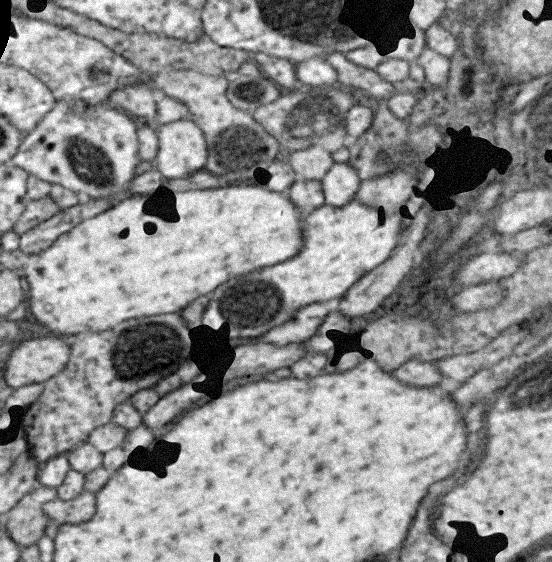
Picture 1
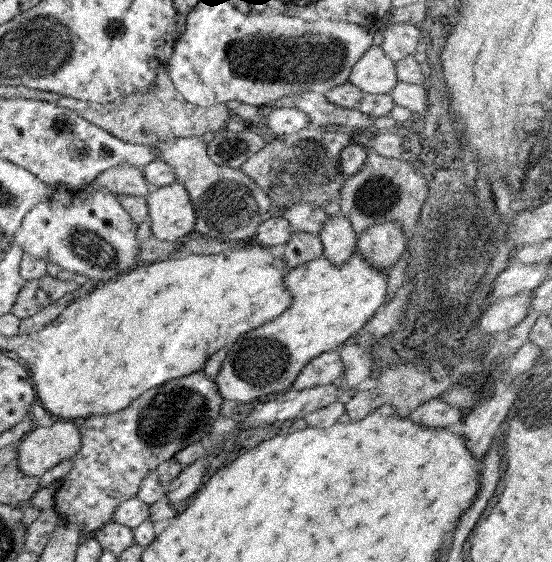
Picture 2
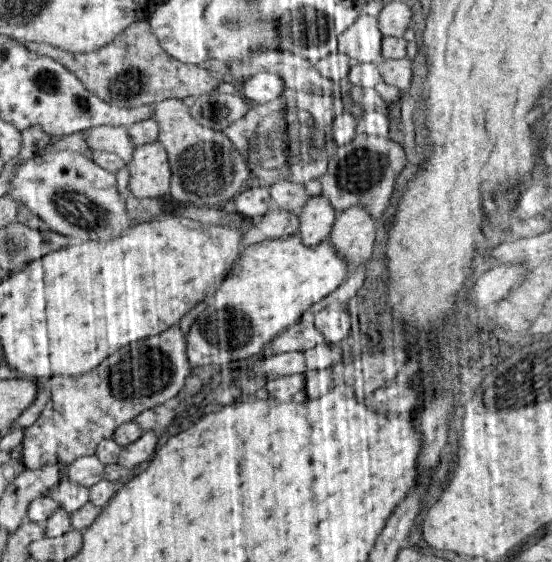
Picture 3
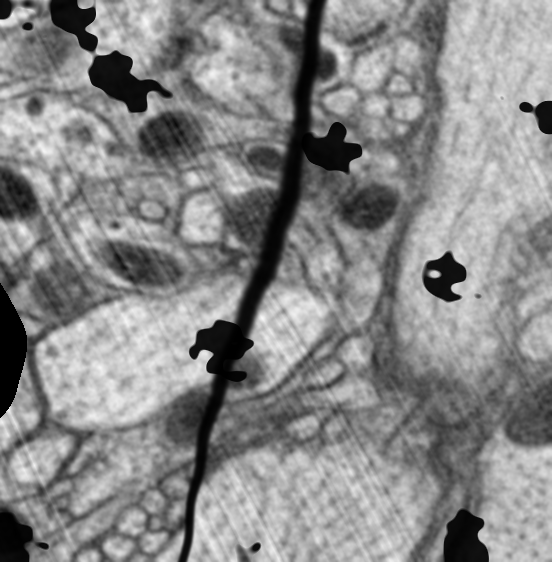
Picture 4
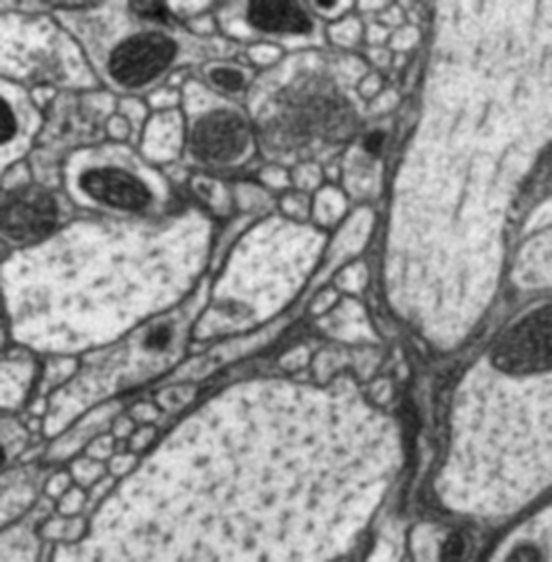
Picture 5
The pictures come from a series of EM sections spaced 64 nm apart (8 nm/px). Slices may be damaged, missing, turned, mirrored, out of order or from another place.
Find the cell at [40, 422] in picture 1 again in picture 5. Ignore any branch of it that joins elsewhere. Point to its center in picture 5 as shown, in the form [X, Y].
[149, 351]

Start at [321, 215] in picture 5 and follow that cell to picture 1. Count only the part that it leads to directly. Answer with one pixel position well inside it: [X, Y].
[341, 184]

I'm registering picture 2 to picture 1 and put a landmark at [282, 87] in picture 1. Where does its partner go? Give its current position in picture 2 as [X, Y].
[262, 139]

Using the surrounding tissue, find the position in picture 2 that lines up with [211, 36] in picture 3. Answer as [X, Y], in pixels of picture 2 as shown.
[227, 73]

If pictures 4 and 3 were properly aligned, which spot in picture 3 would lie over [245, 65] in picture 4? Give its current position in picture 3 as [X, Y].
[209, 19]

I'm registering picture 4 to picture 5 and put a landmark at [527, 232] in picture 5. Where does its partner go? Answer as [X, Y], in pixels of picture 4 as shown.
[537, 301]

